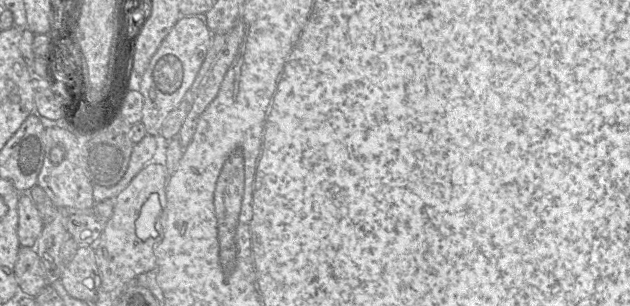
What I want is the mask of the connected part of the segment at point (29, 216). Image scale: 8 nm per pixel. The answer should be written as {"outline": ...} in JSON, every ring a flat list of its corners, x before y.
{"outline":[[28,193,18,200,18,239,22,247,34,248,44,228,44,221]]}

